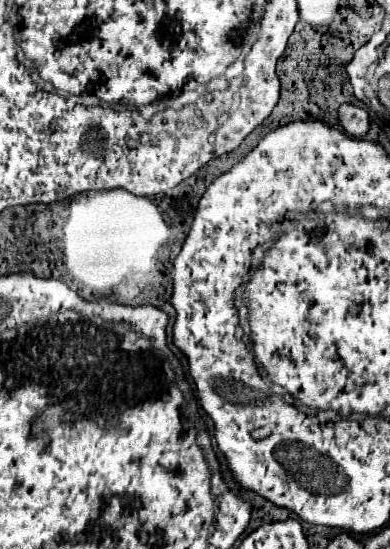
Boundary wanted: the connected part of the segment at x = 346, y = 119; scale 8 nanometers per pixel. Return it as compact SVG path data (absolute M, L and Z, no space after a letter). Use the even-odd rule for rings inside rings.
M345 103L339 107L339 125L349 137L361 139L369 131L369 115L365 109Z

